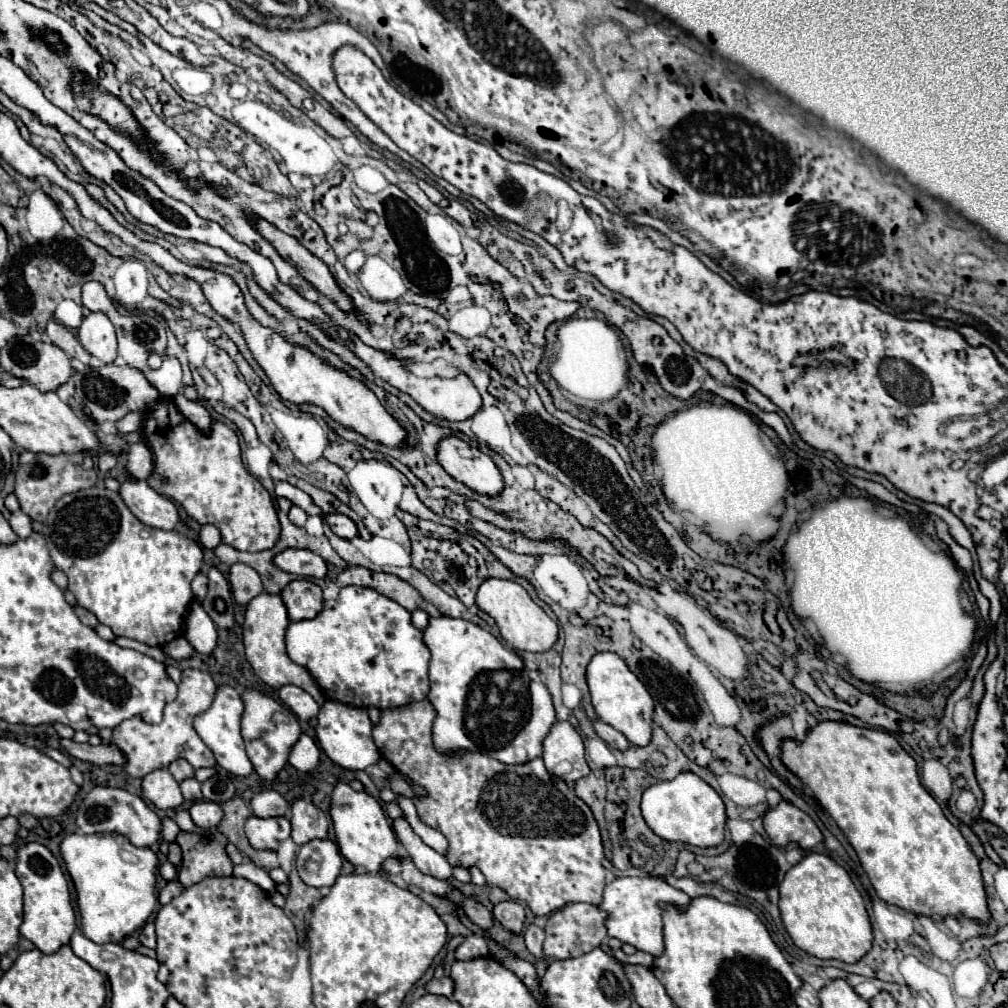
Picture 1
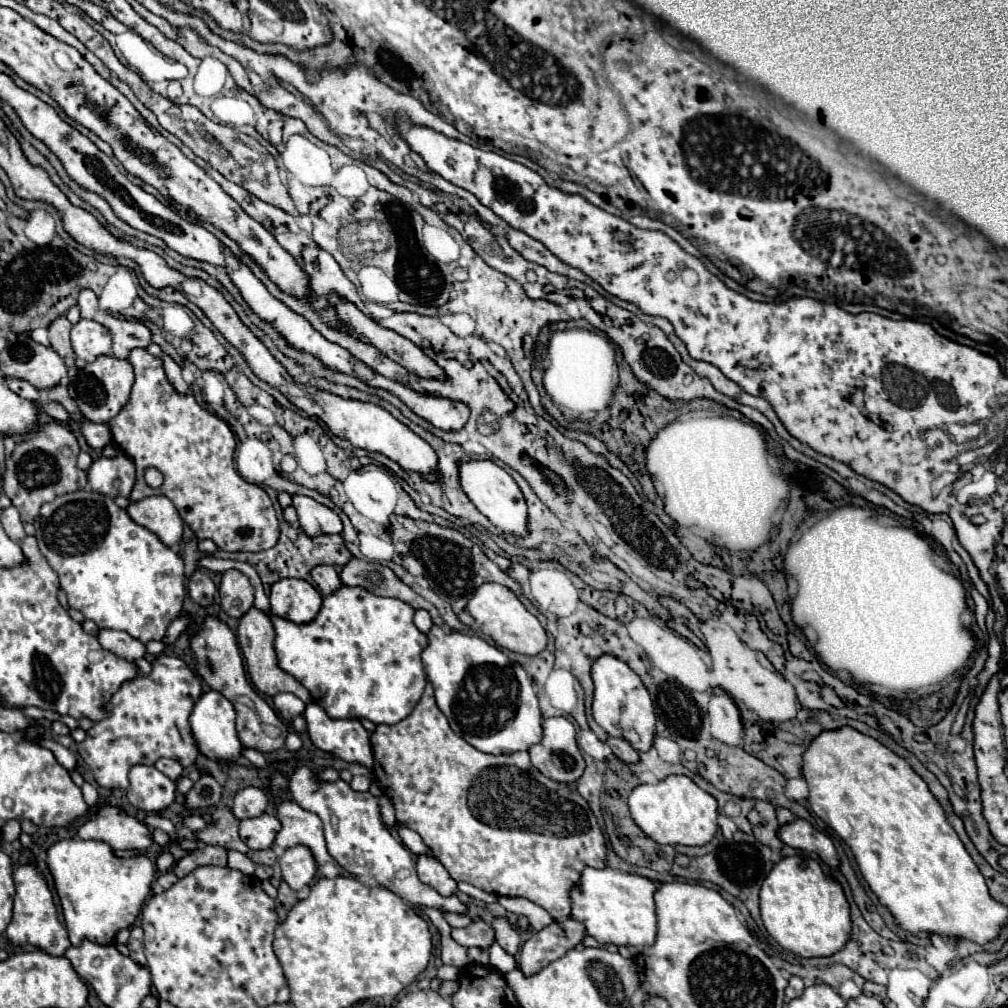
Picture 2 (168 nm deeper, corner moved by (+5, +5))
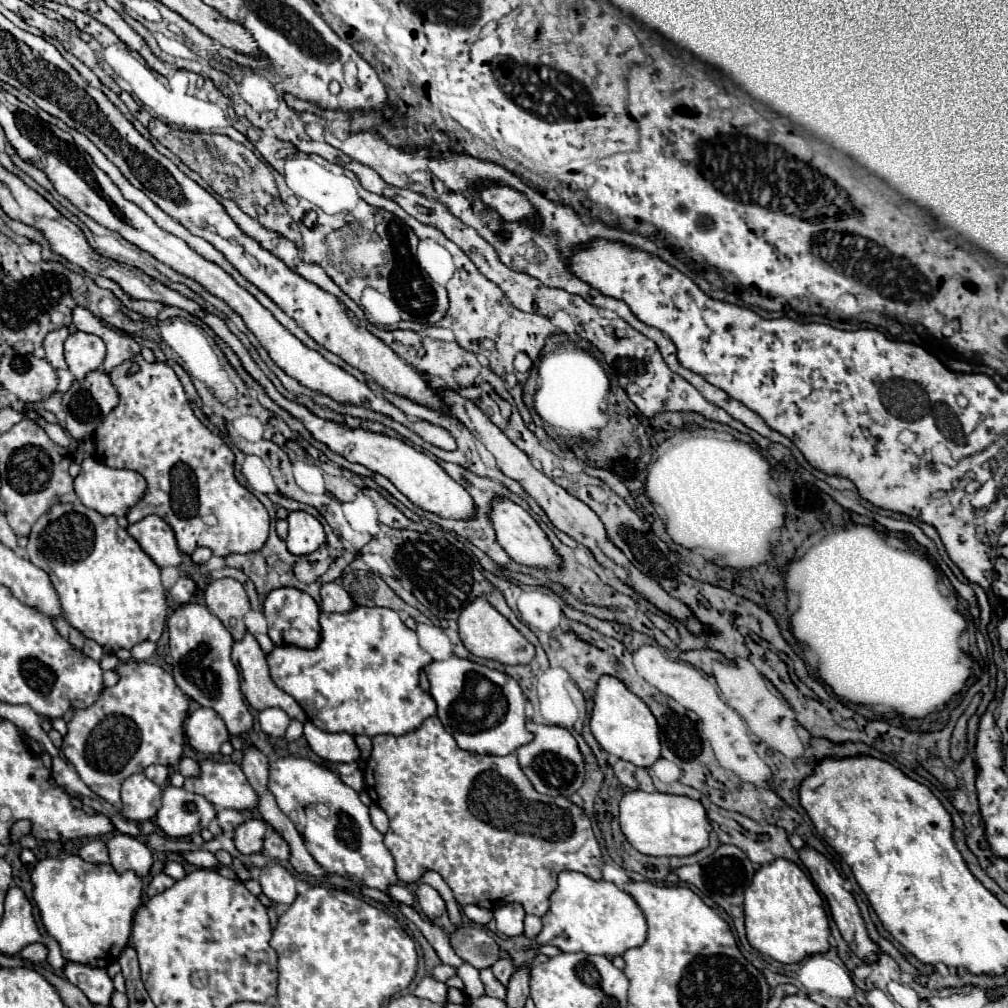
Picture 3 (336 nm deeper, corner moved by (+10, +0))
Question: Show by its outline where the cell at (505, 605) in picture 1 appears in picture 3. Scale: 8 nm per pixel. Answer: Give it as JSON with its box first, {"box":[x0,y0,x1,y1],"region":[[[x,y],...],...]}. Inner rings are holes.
{"box":[457,597,535,665],"region":[[[477,597],[471,605],[467,605],[463,609],[463,613],[459,615],[457,623],[459,623],[461,641],[477,657],[495,659],[495,661],[505,663],[505,665],[529,663],[535,657],[533,643],[529,643],[529,639],[525,639],[485,597]]]}

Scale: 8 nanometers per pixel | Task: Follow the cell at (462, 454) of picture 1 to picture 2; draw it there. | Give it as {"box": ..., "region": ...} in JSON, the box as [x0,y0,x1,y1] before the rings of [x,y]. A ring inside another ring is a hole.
{"box":[460,460,528,536],"region":[[[466,460],[460,464],[460,484],[464,488],[464,492],[468,494],[468,498],[474,502],[474,506],[504,534],[514,534],[514,536],[528,536],[528,512],[526,512],[526,500],[518,488],[518,484],[514,482],[514,478],[502,470],[500,466],[496,466],[490,460],[480,460],[480,462],[472,462]]]}

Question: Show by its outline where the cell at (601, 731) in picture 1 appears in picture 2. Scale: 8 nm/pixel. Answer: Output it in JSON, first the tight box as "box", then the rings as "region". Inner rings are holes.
{"box":[606,738,640,764],"region":[[[608,738],[608,742],[606,742],[610,748],[612,748],[612,752],[622,760],[622,762],[626,762],[626,764],[636,764],[638,760],[640,760],[640,754],[626,742],[626,740],[620,740],[620,738]]]}

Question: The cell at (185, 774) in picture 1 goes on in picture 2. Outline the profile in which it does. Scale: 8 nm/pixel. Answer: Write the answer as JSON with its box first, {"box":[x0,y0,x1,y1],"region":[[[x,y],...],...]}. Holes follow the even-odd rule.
{"box":[154,758,184,780],"region":[[[160,758],[154,766],[156,766],[162,774],[166,774],[168,778],[172,778],[172,780],[178,780],[178,778],[182,776],[182,772],[184,772],[184,768],[182,768],[176,760],[172,760],[172,758]]]}

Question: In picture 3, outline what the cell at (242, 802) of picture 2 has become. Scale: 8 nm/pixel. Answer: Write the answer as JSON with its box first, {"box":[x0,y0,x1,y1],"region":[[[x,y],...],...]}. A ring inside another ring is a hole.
{"box":[217,809,245,833],"region":[[[221,809],[221,811],[217,811],[217,821],[219,821],[219,827],[225,833],[229,833],[229,831],[235,831],[237,825],[241,825],[245,821],[245,817],[235,809]]]}

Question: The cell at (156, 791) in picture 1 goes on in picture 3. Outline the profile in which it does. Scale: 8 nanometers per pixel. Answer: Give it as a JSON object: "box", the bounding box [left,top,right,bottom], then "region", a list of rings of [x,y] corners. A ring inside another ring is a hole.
{"box":[121,773,161,821],"region":[[[135,773],[123,781],[121,815],[125,819],[147,821],[153,819],[161,807],[161,789],[145,777],[145,773]]]}

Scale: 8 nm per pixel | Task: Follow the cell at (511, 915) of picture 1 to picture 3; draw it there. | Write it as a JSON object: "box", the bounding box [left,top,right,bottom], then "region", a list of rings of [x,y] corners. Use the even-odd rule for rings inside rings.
{"box":[493,957,513,985],"region":[[[499,957],[495,963],[493,963],[493,973],[495,973],[495,977],[503,983],[503,985],[507,985],[507,981],[509,981],[509,977],[511,977],[511,973],[513,973],[513,965],[511,965],[511,961],[509,959],[503,959],[503,957]]]}

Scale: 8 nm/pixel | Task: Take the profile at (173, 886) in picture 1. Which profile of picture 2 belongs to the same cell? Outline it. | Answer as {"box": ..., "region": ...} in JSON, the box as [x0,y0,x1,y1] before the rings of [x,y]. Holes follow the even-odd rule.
{"box":[152,870,178,894],"region":[[[168,870],[168,872],[162,872],[158,878],[156,878],[156,882],[152,884],[152,890],[154,890],[154,894],[160,894],[160,892],[164,892],[164,890],[168,890],[174,882],[176,882],[178,878],[176,878],[176,874],[172,872],[172,870]]]}

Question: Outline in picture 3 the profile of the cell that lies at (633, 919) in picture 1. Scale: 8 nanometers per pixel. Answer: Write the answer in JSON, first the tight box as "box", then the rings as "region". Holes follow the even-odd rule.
{"box":[537,871,647,957],"region":[[[577,871],[559,873],[557,889],[551,895],[551,909],[543,919],[543,931],[537,935],[539,945],[557,945],[567,953],[585,951],[605,957],[623,955],[647,939],[647,921],[637,901],[615,883],[593,881]]]}

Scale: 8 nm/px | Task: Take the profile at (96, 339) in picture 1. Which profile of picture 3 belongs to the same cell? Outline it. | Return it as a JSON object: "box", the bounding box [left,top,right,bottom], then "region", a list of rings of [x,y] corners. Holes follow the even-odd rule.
{"box":[65,331,105,379],"region":[[[85,331],[71,333],[65,341],[65,361],[75,379],[85,377],[85,373],[99,369],[105,357],[105,343],[101,337]]]}

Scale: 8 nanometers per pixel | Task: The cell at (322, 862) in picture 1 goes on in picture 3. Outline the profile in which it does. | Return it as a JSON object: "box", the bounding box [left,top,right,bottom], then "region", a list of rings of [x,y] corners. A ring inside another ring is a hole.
{"box":[259,863,297,905],"region":[[[273,863],[273,865],[263,867],[261,875],[259,875],[259,883],[263,887],[263,893],[273,903],[291,905],[297,899],[297,879],[281,863]]]}

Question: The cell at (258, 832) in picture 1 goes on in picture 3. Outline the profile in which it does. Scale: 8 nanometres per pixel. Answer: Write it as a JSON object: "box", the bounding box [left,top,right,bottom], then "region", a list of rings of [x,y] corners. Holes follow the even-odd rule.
{"box":[235,819,267,853],"region":[[[247,819],[235,829],[235,847],[241,853],[259,853],[263,849],[263,839],[267,833],[267,823],[261,819]]]}

